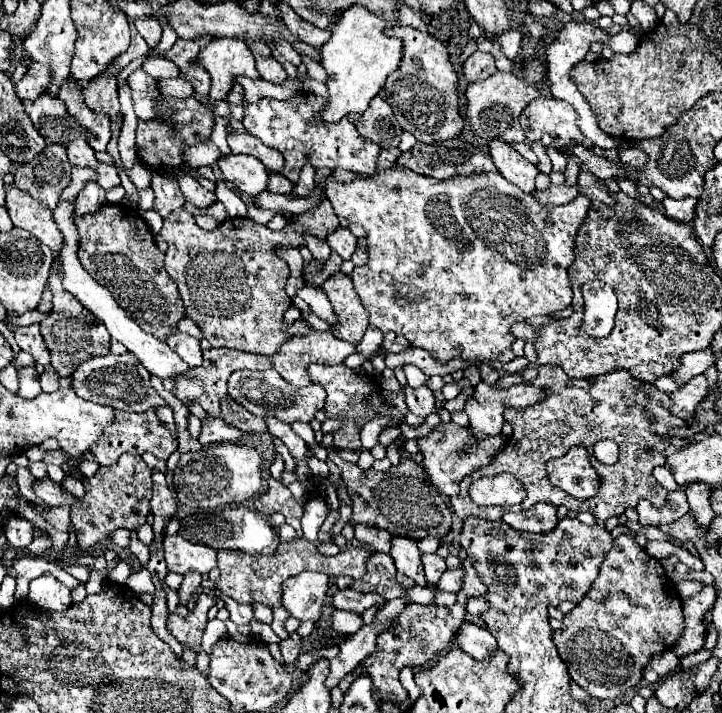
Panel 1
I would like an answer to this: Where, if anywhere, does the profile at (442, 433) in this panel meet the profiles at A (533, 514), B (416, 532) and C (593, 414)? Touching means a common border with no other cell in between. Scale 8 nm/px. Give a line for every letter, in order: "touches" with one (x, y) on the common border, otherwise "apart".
A: apart
B: touches (433, 482)
C: touches (477, 468)

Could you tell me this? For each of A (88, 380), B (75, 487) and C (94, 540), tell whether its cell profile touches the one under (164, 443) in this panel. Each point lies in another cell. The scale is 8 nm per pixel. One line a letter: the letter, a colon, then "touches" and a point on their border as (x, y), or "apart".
A: touches (133, 412)
B: apart
C: touches (119, 458)

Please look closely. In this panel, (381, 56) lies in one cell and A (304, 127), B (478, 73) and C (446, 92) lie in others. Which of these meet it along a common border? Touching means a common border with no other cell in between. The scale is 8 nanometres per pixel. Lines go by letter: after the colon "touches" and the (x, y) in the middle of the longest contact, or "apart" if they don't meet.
A: touches (336, 121)
B: apart
C: touches (401, 56)

